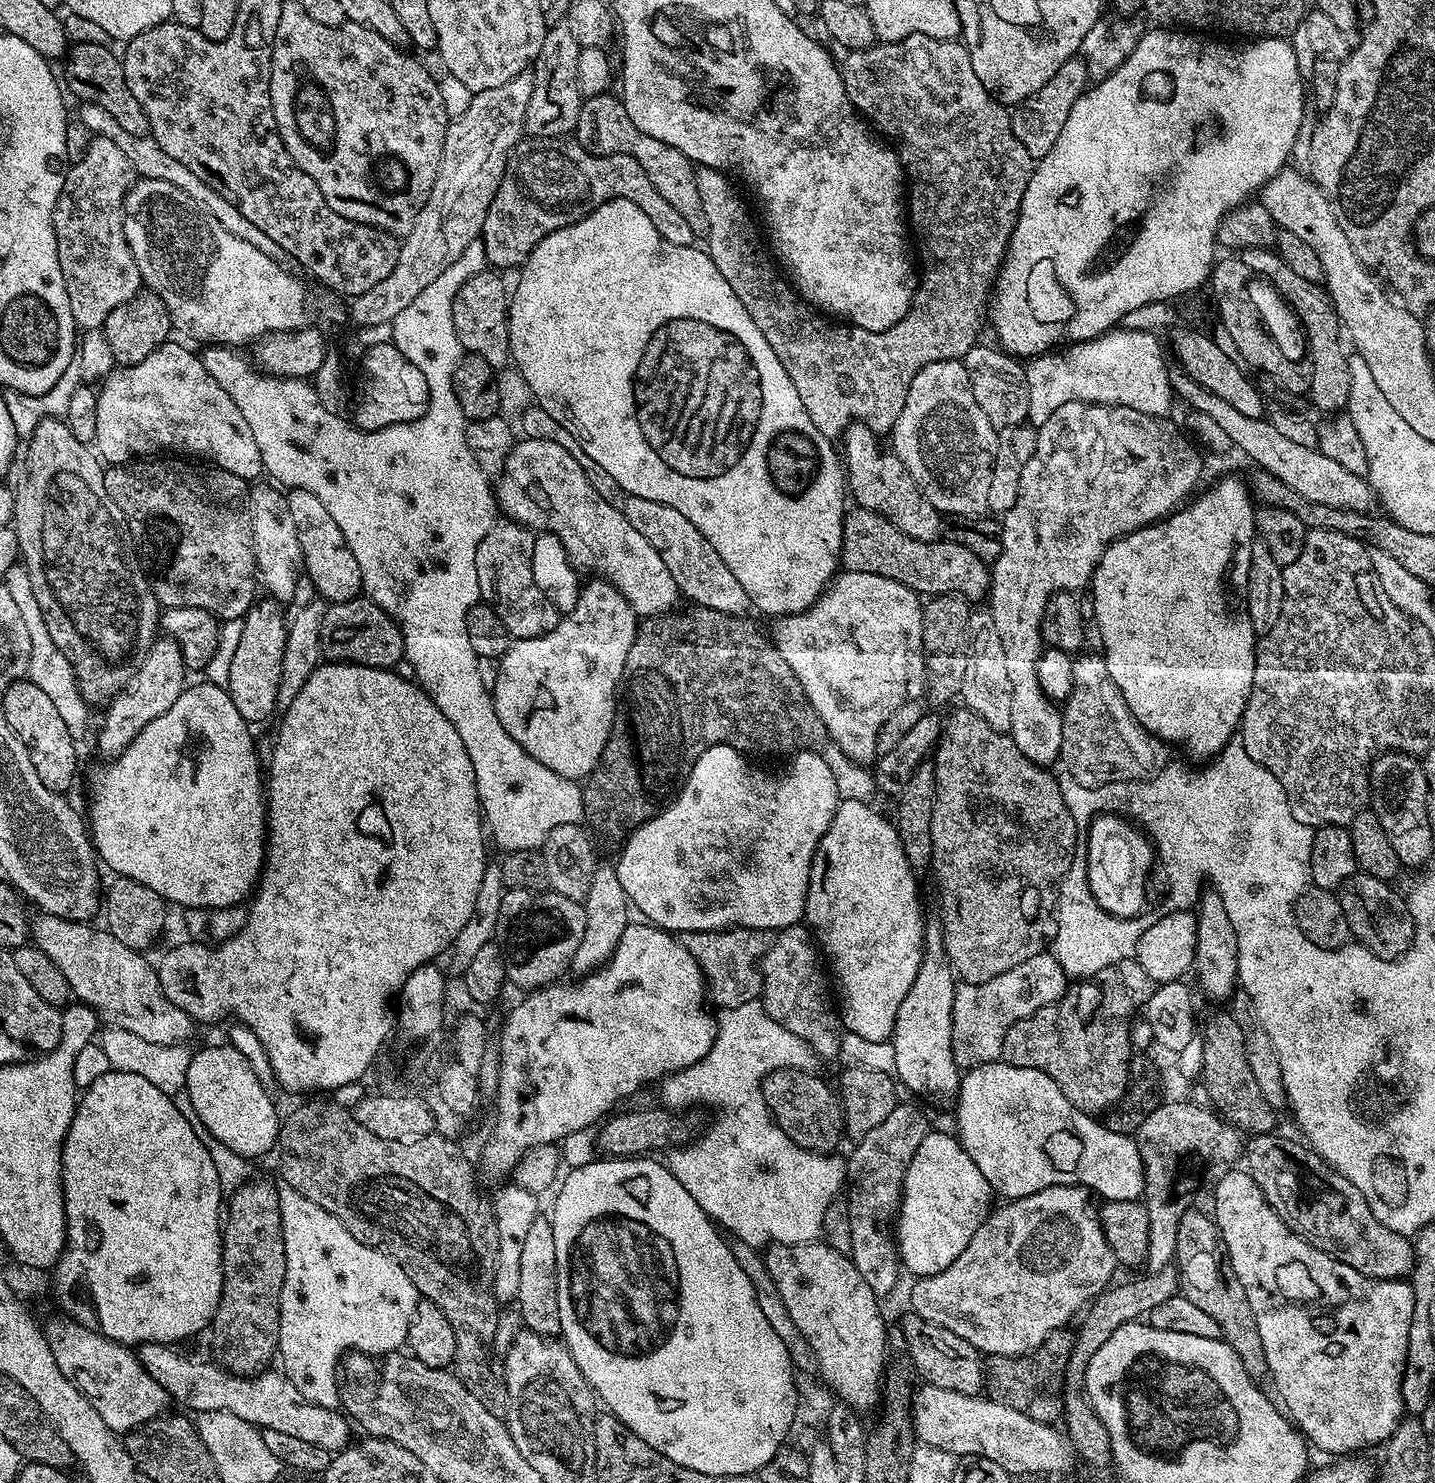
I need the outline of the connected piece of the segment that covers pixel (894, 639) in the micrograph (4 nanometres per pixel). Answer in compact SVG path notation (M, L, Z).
M841 571L832 577L824 595L797 616L781 616L770 639L786 658L806 698L822 718L824 731L855 764L871 765L877 759L878 734L893 714L925 695L927 667L922 644L923 607L914 590L878 574Z

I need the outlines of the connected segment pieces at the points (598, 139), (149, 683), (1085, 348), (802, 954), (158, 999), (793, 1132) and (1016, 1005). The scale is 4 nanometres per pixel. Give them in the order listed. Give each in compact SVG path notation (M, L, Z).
M612 95L590 96L581 103L574 139L594 156L622 154L634 158L634 162L638 162L638 166L642 166L642 170L646 170L646 178L650 178L650 182L654 182L654 190L658 190L658 194L662 194L662 198L666 198L666 202L670 202L670 206L674 206L674 210L678 210L678 214L682 214L683 220L690 225L693 237L703 237L707 233L708 227L706 226L706 214L702 211L702 198L698 198L696 168L692 161L687 160L678 150L674 150L674 146L666 146L666 142L658 142L658 138L650 138L650 134L642 134L638 130L638 126L634 126L634 122L630 122L630 114L626 114L623 99L619 95Z
M161 637L153 641L151 648L143 656L139 661L140 669L137 667L133 671L124 689L107 705L104 725L96 736L96 748L107 758L115 758L124 753L126 746L130 746L130 742L138 738L140 731L150 726L150 722L154 722L158 714L166 714L166 710L170 710L170 706L174 706L174 702L178 702L178 698L184 693L188 669L175 642L168 637Z
M1113 330L1094 340L1072 342L1063 350L1045 352L1031 359L1024 373L1030 398L1027 423L1038 426L1046 422L1066 402L1117 404L1142 410L1142 414L1167 417L1174 401L1172 378L1156 340L1159 339L1155 332Z
M793 926L783 929L773 939L768 953L760 961L760 972L764 975L762 1003L766 1014L770 1014L778 1026L786 1026L790 1034L798 1034L817 1057L835 1057L840 1050L842 1025L833 1001L832 1004L828 1001L828 984L823 976L826 968L821 953L809 936L807 927Z
M40 914L37 917L37 920L35 917L31 921L31 943L38 950L42 950L42 954L46 954L46 958L50 958L50 962L54 962L58 970L62 970L62 974L66 974L66 982L70 982L73 997L79 1003L93 1008L105 1025L130 1030L130 1034L138 1034L138 1038L142 1038L145 1042L158 1042L162 1046L189 1043L188 1039L192 1036L194 1021L178 1006L174 1006L170 998L166 998L153 961L151 964L144 957L147 955L143 951L130 946L122 946L122 942L118 942L118 938L111 936L107 930L100 929L99 932L98 929L91 928L93 925L88 922L63 920L47 914Z
M777 1068L774 1075L761 1084L764 1101L776 1125L798 1145L808 1152L832 1154L837 1151L844 1131L844 1109L837 1093L812 1070Z
M1047 951L1022 962L1022 966L1014 966L1014 970L1006 970L1006 974L998 974L998 978L990 978L990 982L957 983L952 1014L953 1058L957 1067L967 1070L997 1063L1010 1026L1042 1010L1042 1006L1053 1004L1064 995L1069 984L1062 966Z

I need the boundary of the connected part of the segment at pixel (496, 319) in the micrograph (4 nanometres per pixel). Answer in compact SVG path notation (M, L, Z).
M485 270L478 274L474 274L472 278L470 278L465 284L462 286L460 292L453 300L453 318L454 318L454 330L456 331L456 337L458 338L458 342L460 343L461 349L465 353L477 356L478 358L486 358L486 362L490 362L490 366L494 369L500 370L503 369L502 366L505 363L506 365L510 360L510 353L508 350L508 305L510 303L510 292L509 289L504 289L504 284L499 280L496 276L497 273L492 270Z

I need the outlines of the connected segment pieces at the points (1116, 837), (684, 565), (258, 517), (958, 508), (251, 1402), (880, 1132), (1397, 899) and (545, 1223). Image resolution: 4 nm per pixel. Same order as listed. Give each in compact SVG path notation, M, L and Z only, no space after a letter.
M1101 813L1086 830L1087 880L1092 897L1114 917L1135 919L1146 902L1146 876L1154 861L1151 841L1125 817Z
M625 495L622 500L622 511L626 522L630 522L630 526L634 526L634 530L638 530L638 534L642 534L642 538L646 538L646 542L650 542L654 550L658 550L666 570L670 570L670 578L674 578L685 601L688 599L693 605L725 612L728 616L744 616L749 611L748 595L746 590L742 590L738 578L734 578L734 573L727 568L726 562L718 558L718 550L714 550L714 546L710 546L710 542L702 538L698 526L694 526L694 522L689 522L684 515L678 514L674 506L662 506L662 502L650 502L650 498Z
M255 483L249 489L248 509L252 522L252 537L255 544L255 560L259 583L266 588L271 599L287 604L295 592L298 580L302 578L303 556L298 545L294 518L291 517L287 495L275 485Z
M963 359L947 360L946 362L930 362L930 366L922 366L922 370L918 370L918 374L914 374L914 378L910 382L910 386L906 390L906 402L902 406L902 414L898 414L898 422L894 422L890 433L891 451L904 463L906 470L910 474L910 478L918 486L918 490L926 498L926 502L930 502L930 506L934 506L945 517L949 516L983 516L988 512L988 495L990 494L990 474L994 470L994 458L996 457L996 433L998 429L995 424L990 422L990 418L986 418L982 406L978 406L978 398L974 398L974 390L970 386L970 374L966 374L966 366Z
M142 1344L138 1348L138 1359L150 1378L162 1385L175 1403L177 1400L185 1404L189 1413L226 1410L230 1414L238 1414L238 1418L255 1424L261 1430L269 1428L291 1434L293 1438L302 1438L302 1442L322 1446L322 1450L329 1454L338 1453L353 1443L353 1425L349 1417L336 1408L323 1408L304 1398L298 1386L294 1386L283 1371L265 1370L259 1376L235 1376L215 1362L207 1364L204 1360L191 1360L176 1351L180 1350L166 1344Z
M898 1102L885 1121L874 1126L873 1130L855 1143L855 1149L847 1155L845 1161L846 1199L850 1214L850 1259L878 1298L885 1298L898 1280L899 1249L895 1237L890 1233L889 1224L899 1211L905 1172L929 1131L928 1120L918 1107Z
M1357 870L1338 889L1342 914L1346 914L1346 922L1350 926L1352 936L1383 960L1397 960L1399 956L1403 956L1414 938L1414 922L1407 899L1403 895L1399 896L1392 887L1387 880L1379 880Z
M540 1214L531 1223L523 1251L519 1259L519 1287L515 1303L520 1306L520 1316L529 1331L549 1338L560 1333L558 1318L558 1250L554 1246L552 1221L547 1215Z

